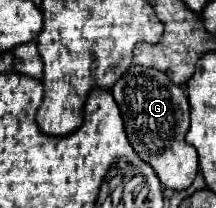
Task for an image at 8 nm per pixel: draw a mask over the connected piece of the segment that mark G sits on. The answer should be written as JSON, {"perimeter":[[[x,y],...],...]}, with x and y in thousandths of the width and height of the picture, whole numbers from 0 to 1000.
{"perimeter":[[[616,308],[532,394],[514,442],[560,529],[588,663],[644,760],[699,788],[764,904],[866,904],[894,875],[921,788],[903,712],[856,683],[856,644],[875,625],[875,490],[847,413],[801,404],[782,365],[736,337]]]}

